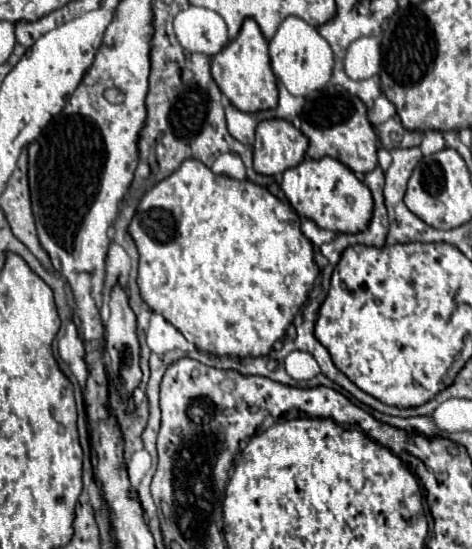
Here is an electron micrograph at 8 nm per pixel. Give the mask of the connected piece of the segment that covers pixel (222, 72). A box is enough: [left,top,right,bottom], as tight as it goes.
[212,19,278,113]

